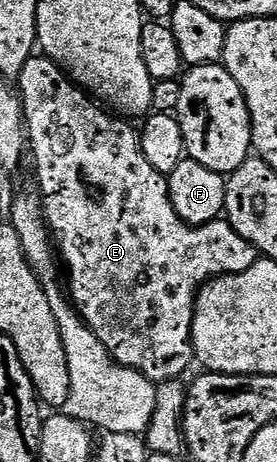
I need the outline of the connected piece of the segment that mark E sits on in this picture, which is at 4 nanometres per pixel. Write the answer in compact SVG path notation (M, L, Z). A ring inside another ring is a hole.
M45 54L31 56L28 62L24 62L24 70L20 70L20 74L16 77L16 88L22 97L22 106L26 113L28 148L32 156L34 152L34 168L38 171L39 190L37 189L37 191L40 193L40 203L44 209L47 221L49 221L53 231L56 233L56 240L60 245L61 259L62 256L66 259L64 272L65 275L66 272L70 275L70 288L68 284L68 292L78 309L79 316L94 331L96 338L100 338L100 342L104 342L108 354L116 363L136 370L148 377L149 380L155 382L182 378L182 375L189 370L190 364L193 365L195 363L194 343L192 342L192 318L194 317L194 303L198 297L198 291L202 289L203 284L214 280L218 276L231 276L237 272L248 270L252 265L259 263L260 254L254 249L252 242L245 240L230 225L230 221L225 218L219 218L207 224L197 226L185 224L172 206L169 179L161 176L149 164L148 158L144 158L139 129L135 125L133 128L130 125L133 123L129 119L107 110L101 103L96 102L90 93L84 91L83 88L79 88L62 71L62 67L55 60L49 60Z

